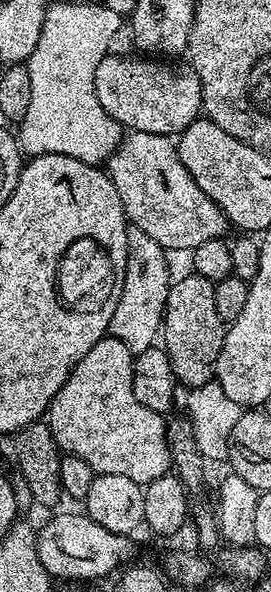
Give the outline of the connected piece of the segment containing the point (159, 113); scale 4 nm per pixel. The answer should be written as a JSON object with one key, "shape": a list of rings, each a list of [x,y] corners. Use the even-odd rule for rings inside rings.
{"shape":[[[116,51],[110,52],[103,58],[95,70],[95,95],[102,104],[103,111],[111,115],[126,130],[135,133],[164,133],[179,135],[193,121],[202,116],[201,84],[199,75],[195,75],[192,65],[168,65],[165,59],[154,59],[149,55],[135,55],[137,57],[120,57]]]}

